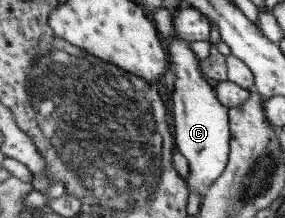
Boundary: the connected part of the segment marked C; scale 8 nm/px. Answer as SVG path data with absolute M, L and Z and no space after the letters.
M173 30L172 40L167 42L169 67L176 73L175 90L170 94L173 105L176 149L189 161L191 177L189 188L202 196L225 172L230 159L231 132L229 110L216 95L215 83L208 80L199 68L199 59L190 42Z

